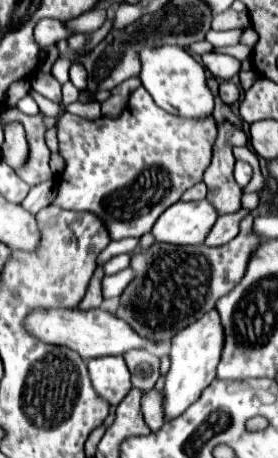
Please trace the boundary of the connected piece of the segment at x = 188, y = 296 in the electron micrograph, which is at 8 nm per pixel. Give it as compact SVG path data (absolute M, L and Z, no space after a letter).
M247 214L243 218L239 236L221 248L207 248L205 244L175 246L157 242L147 252L135 252L131 256L135 278L121 294L121 302L115 314L149 340L171 340L181 328L189 326L205 312L213 310L215 302L241 280L249 256L259 244L259 238L253 234L251 226L253 216Z

